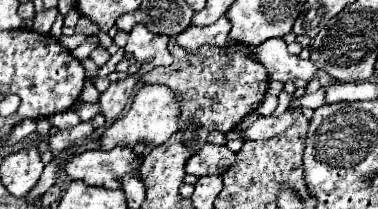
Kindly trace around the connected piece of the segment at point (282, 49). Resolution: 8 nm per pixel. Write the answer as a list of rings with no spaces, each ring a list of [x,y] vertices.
[[[270,38],[266,42],[262,42],[260,46],[248,46],[250,54],[254,56],[256,62],[260,62],[266,72],[268,72],[268,80],[278,80],[278,82],[288,82],[288,80],[312,80],[316,76],[316,66],[310,60],[302,60],[300,56],[294,56],[286,50],[286,42],[282,38]]]

